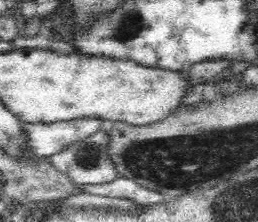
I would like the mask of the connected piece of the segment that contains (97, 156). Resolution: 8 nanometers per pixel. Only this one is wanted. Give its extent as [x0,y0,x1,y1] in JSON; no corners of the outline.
[48,139,119,184]

